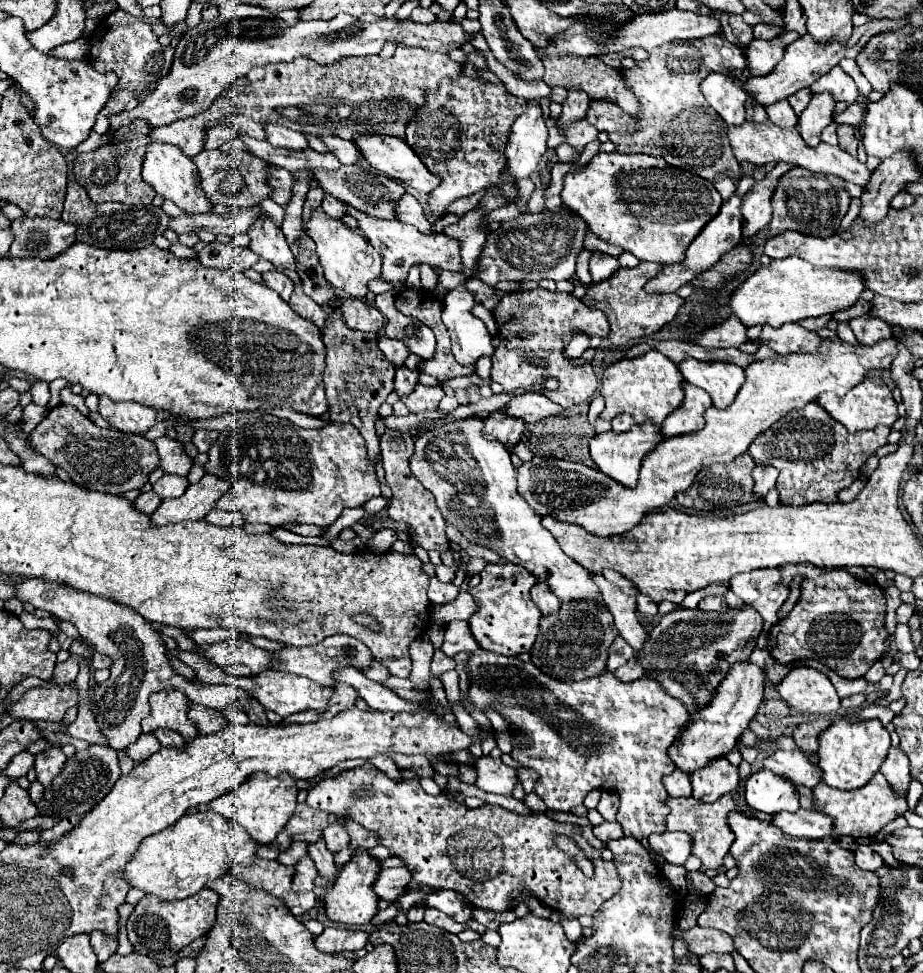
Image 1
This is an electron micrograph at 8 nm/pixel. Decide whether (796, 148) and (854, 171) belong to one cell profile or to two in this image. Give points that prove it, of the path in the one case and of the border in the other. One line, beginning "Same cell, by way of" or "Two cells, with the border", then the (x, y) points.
Same cell, by way of (846, 164)

